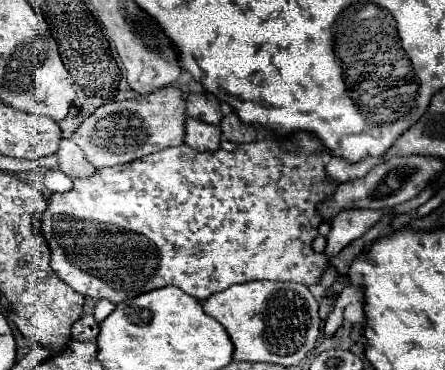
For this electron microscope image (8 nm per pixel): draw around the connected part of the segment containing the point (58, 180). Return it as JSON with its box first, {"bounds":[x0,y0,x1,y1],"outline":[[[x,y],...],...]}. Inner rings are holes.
{"bounds":[41,169,71,191],"outline":[[[49,169],[41,173],[41,183],[49,189],[49,191],[69,191],[71,189],[71,179],[61,173],[59,169]]]}

